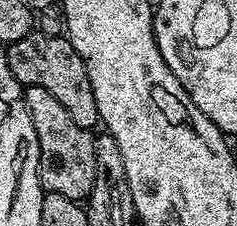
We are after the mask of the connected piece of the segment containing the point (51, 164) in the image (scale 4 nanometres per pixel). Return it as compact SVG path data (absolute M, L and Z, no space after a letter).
M27 87L24 89L24 102L30 111L30 119L34 123L34 131L38 135L40 148L40 186L45 193L66 195L66 199L83 202L94 187L94 143L93 130L78 127L74 119L70 119L66 107L45 91L43 87Z

